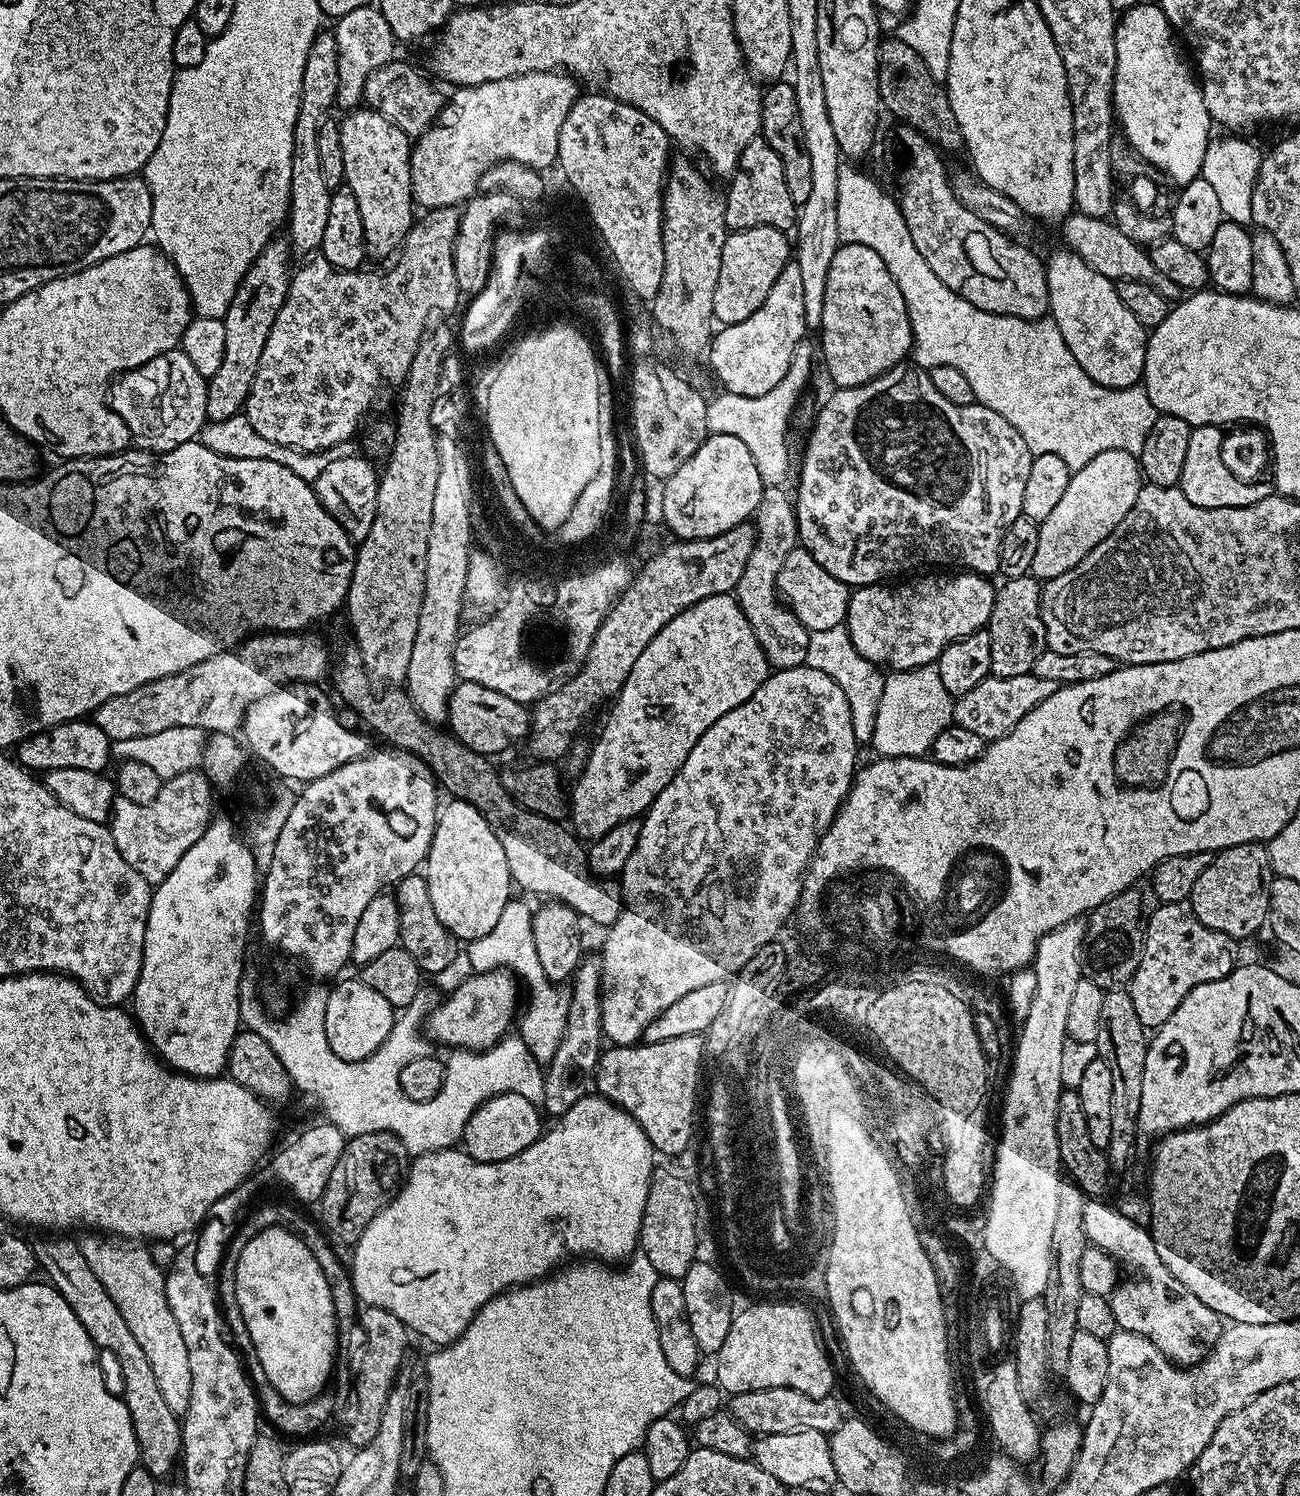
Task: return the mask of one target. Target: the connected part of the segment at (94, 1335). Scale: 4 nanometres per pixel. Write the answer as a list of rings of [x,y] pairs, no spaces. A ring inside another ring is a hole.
[[[40,1234],[37,1240],[31,1241],[32,1249],[36,1255],[36,1263],[41,1273],[45,1272],[47,1283],[66,1298],[66,1306],[74,1310],[78,1322],[82,1322],[82,1330],[90,1334],[93,1344],[97,1349],[109,1352],[116,1359],[120,1367],[120,1384],[124,1387],[122,1399],[126,1410],[130,1410],[130,1422],[134,1426],[134,1438],[136,1439],[136,1451],[139,1463],[150,1474],[157,1478],[168,1476],[172,1471],[177,1471],[182,1457],[180,1447],[182,1446],[182,1434],[180,1426],[181,1417],[170,1410],[170,1406],[158,1390],[158,1381],[154,1379],[154,1369],[146,1354],[142,1351],[142,1345],[134,1333],[130,1331],[130,1325],[118,1306],[114,1306],[114,1298],[106,1294],[106,1286],[98,1282],[98,1274],[90,1270],[90,1262],[82,1254],[79,1243],[68,1234]]]

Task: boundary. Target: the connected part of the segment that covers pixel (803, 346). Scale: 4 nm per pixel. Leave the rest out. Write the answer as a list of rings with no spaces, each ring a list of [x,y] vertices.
[[[807,339],[800,340],[794,346],[794,358],[782,374],[782,382],[758,398],[746,398],[738,394],[721,391],[720,396],[711,397],[706,406],[706,426],[711,434],[734,434],[750,449],[754,457],[754,466],[758,466],[758,478],[769,488],[779,488],[785,482],[788,471],[793,471],[794,460],[788,457],[788,423],[792,420],[792,411],[812,376],[812,348]]]

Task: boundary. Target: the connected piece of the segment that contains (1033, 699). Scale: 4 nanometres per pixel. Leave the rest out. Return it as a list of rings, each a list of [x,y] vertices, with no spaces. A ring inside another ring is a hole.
[[[989,674],[974,690],[966,694],[955,697],[952,706],[952,718],[962,730],[971,730],[972,733],[978,734],[985,742],[991,742],[1008,736],[1034,706],[1038,706],[1050,694],[1056,692],[1058,685],[1054,682],[1046,682],[1046,678],[1038,678],[1034,675],[1019,676],[1018,678],[998,678]]]

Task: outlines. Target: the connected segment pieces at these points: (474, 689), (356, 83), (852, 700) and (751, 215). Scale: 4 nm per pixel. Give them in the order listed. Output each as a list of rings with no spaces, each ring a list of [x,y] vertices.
[[[460,680],[449,694],[446,724],[451,735],[470,750],[496,758],[499,752],[506,751],[519,740],[521,743],[527,737],[530,731],[530,712],[525,705],[514,702],[514,698],[506,698],[506,694],[490,690],[490,686],[478,686],[478,682]]]
[[[371,3],[358,10],[350,10],[350,14],[339,17],[335,21],[334,31],[338,42],[338,94],[337,105],[344,110],[352,110],[364,99],[366,78],[378,66],[386,66],[397,55],[398,41],[390,30],[390,22],[381,14],[379,7]]]
[[[839,624],[830,626],[830,630],[811,633],[804,664],[814,670],[822,670],[826,678],[834,678],[834,682],[838,682],[842,694],[846,694],[846,703],[850,705],[850,723],[854,725],[854,738],[857,745],[871,745],[872,735],[878,722],[878,702],[882,702],[885,673],[874,662],[858,654],[847,627]]]
[[[758,135],[746,142],[746,150],[738,158],[738,166],[732,173],[728,184],[728,197],[723,197],[724,220],[729,229],[757,228],[770,226],[788,230],[796,223],[798,205],[790,198],[790,190],[786,190],[786,177],[782,175],[782,162],[770,142]]]

